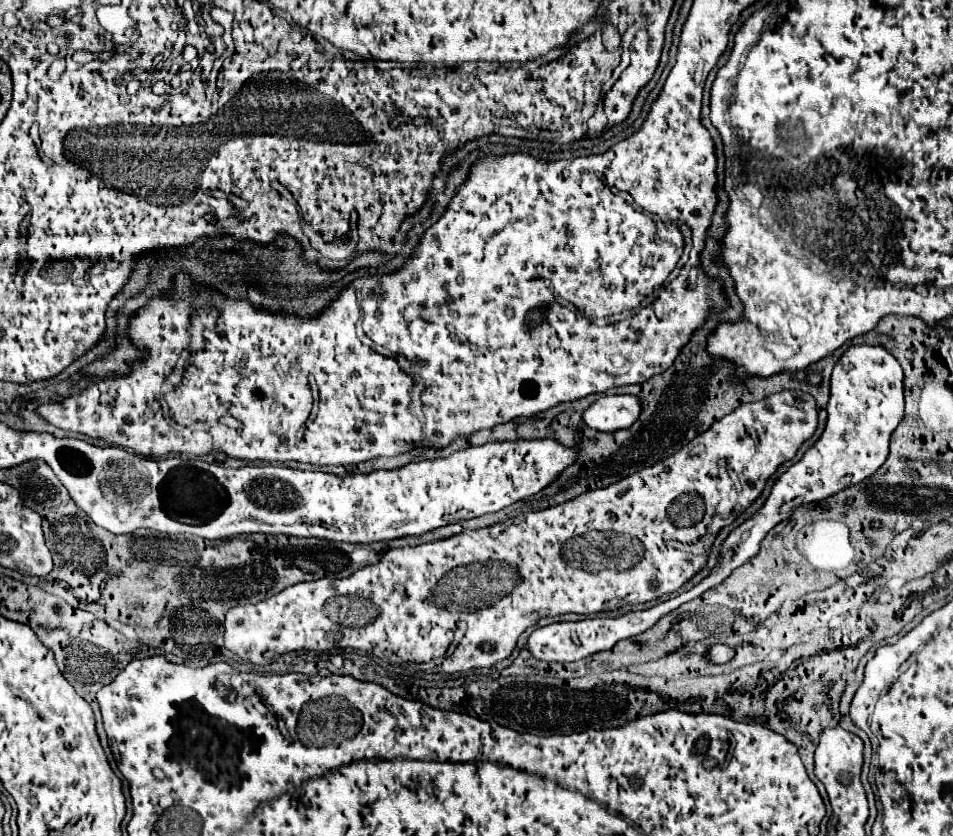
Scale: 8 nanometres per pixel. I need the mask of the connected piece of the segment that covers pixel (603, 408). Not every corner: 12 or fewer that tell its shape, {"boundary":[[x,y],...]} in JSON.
{"boundary":[[601,395],[583,413],[591,429],[613,433],[641,415],[637,395]]}

